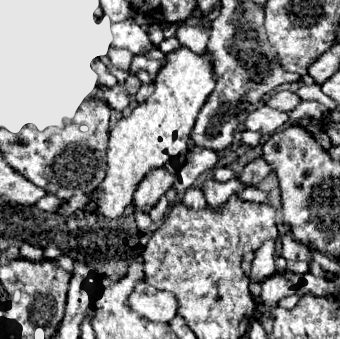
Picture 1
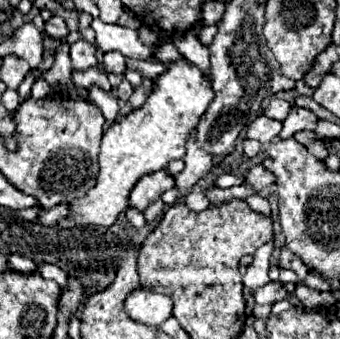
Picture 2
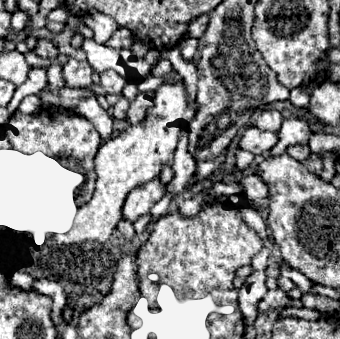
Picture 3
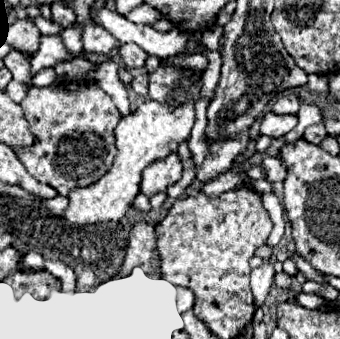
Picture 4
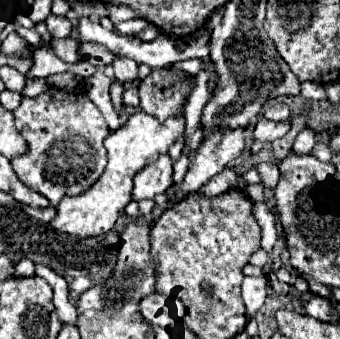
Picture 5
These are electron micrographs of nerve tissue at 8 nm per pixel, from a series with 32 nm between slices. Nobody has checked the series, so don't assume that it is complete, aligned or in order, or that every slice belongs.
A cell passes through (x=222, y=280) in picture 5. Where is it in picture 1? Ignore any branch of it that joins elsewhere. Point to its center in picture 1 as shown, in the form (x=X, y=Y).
(x=197, y=256)

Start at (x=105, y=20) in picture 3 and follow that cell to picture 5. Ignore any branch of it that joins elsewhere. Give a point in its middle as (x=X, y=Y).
(x=118, y=14)

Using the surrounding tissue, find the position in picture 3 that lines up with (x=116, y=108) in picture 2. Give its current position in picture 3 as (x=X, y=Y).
(x=111, y=124)

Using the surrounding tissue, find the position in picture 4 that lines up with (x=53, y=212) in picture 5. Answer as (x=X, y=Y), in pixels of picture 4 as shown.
(x=63, y=203)

